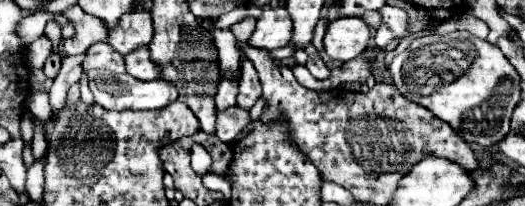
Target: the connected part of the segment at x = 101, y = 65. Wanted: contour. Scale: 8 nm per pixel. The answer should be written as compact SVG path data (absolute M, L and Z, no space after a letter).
M95 43L87 51L83 69L85 71L107 69L111 73L125 73L125 63L123 63L123 55L117 53L115 49L111 49L111 45L107 45L107 43Z

